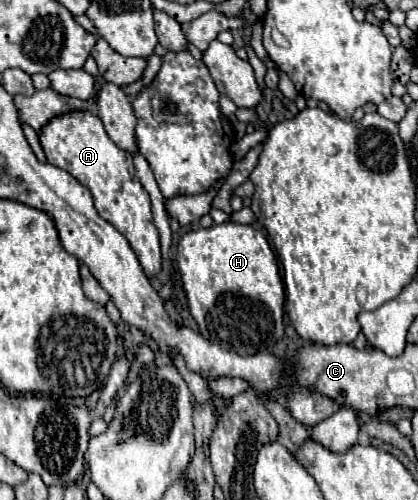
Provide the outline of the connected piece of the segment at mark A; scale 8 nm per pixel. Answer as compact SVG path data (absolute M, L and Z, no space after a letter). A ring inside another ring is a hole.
M70 112L58 116L40 130L40 144L50 164L70 172L92 192L98 214L112 222L112 226L116 226L116 230L130 242L146 276L158 276L162 270L162 254L160 234L150 212L150 196L136 176L132 156L108 138L100 118L92 112Z

